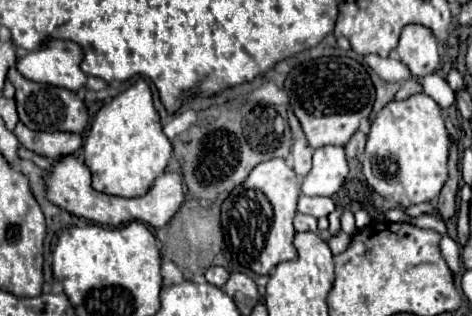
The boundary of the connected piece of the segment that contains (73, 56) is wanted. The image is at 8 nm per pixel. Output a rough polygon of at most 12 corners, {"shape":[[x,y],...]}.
{"shape":[[49,40],[17,60],[33,82],[81,90],[83,48]]}

